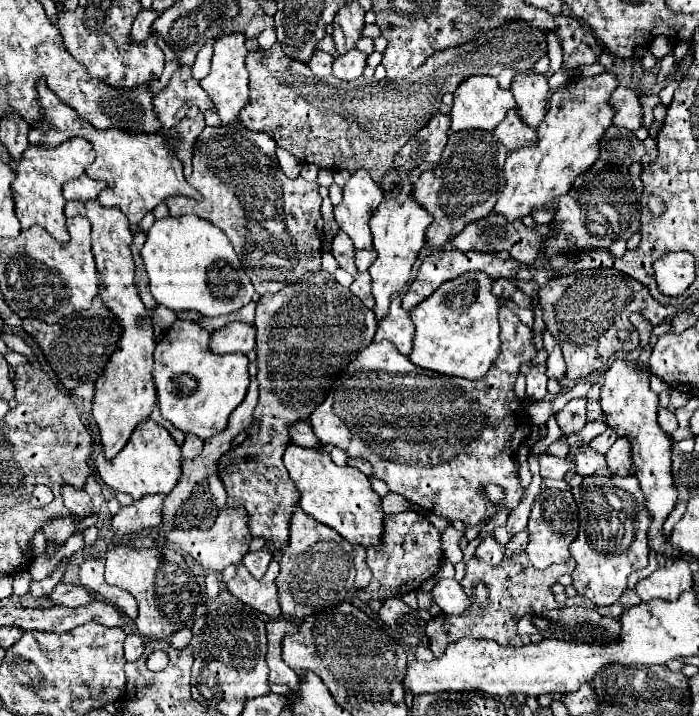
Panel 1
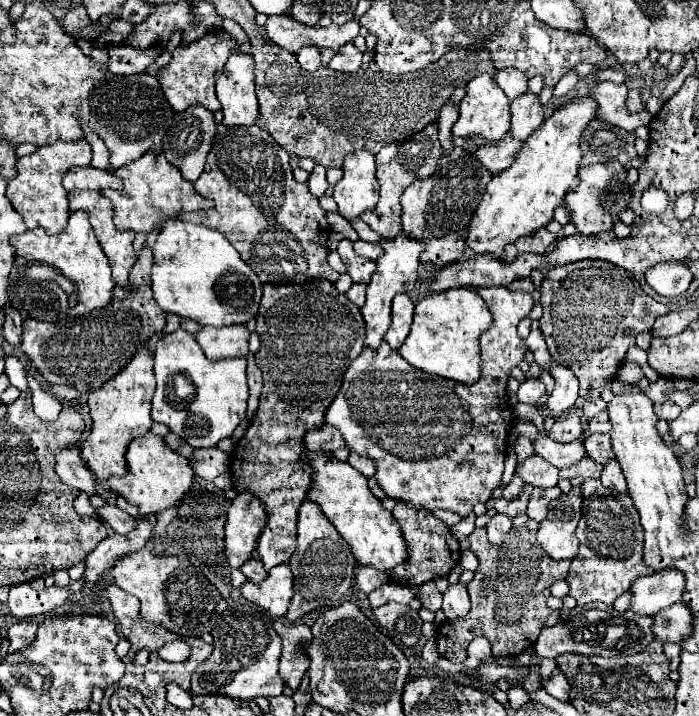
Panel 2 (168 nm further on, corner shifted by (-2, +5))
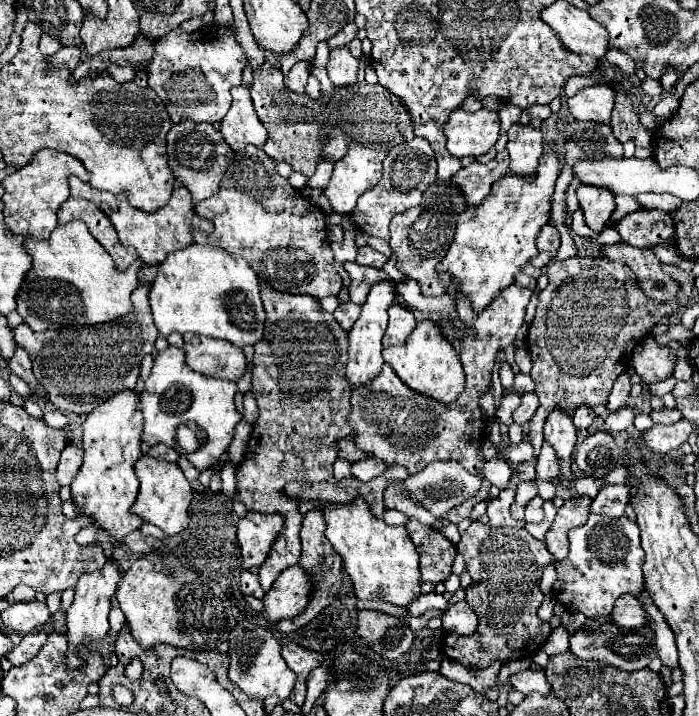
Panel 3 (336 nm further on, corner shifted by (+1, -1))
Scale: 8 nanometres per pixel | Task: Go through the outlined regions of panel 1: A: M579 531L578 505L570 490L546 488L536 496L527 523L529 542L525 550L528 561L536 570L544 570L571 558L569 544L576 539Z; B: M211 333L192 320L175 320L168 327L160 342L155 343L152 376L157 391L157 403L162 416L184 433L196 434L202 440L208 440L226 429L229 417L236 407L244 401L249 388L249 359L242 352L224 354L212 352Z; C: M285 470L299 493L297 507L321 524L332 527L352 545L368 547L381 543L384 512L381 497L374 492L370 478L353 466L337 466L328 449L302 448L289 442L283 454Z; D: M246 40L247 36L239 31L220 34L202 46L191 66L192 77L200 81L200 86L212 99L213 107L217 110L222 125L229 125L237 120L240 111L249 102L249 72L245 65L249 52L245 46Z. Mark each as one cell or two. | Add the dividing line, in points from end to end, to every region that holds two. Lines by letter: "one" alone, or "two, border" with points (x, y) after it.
A: one
B: one
C: one
D: two, border (218, 36), (212, 46), (213, 54), (210, 60), (210, 70), (199, 80)

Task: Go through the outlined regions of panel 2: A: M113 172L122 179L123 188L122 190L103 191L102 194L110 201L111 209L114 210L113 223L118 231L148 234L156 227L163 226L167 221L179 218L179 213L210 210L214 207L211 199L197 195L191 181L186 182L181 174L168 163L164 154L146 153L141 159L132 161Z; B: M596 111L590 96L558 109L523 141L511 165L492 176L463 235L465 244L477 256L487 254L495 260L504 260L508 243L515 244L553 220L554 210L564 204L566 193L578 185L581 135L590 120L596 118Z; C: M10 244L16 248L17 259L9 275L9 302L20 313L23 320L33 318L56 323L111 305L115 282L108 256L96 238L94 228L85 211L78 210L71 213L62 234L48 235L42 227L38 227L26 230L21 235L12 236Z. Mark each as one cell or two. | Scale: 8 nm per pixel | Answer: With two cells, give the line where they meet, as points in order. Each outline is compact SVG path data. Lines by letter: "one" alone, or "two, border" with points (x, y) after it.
A: one
B: one
C: one

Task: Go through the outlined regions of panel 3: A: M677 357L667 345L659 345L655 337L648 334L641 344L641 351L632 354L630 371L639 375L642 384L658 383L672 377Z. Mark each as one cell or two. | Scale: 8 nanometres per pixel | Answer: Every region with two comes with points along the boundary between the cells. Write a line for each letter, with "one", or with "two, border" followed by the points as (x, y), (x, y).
A: one

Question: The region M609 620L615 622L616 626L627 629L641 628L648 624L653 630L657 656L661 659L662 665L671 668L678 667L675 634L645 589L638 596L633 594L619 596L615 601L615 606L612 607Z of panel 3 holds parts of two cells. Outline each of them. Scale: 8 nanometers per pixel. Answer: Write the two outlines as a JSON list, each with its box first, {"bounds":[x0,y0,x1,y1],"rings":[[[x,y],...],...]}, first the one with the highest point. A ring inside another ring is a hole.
[{"bounds":[641,589,678,667],"rings":[[[645,589],[641,591],[644,610],[648,614],[648,625],[654,633],[657,656],[661,659],[662,665],[666,667],[678,667],[678,650],[675,642],[675,634],[671,631],[669,623],[665,620],[663,613],[659,612],[659,608],[655,607],[653,600]]]},{"bounds":[610,594,648,629],"rings":[[[623,594],[615,601],[612,607],[610,621],[616,626],[623,626],[627,629],[641,628],[648,624],[648,614],[644,610],[641,594]]]}]

